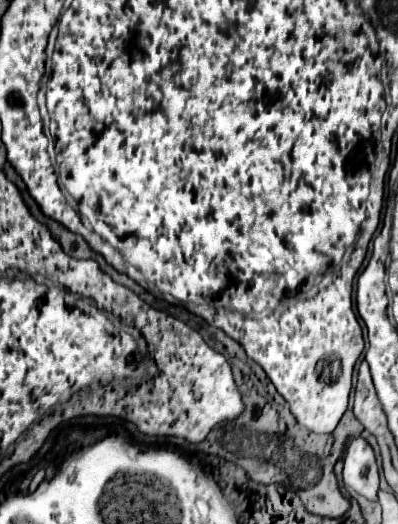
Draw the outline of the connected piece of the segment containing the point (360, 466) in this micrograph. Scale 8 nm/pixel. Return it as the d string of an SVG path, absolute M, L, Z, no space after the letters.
M354 438L348 446L344 458L342 480L346 490L354 490L370 502L376 500L378 494L378 466L374 458L374 450L364 438Z

